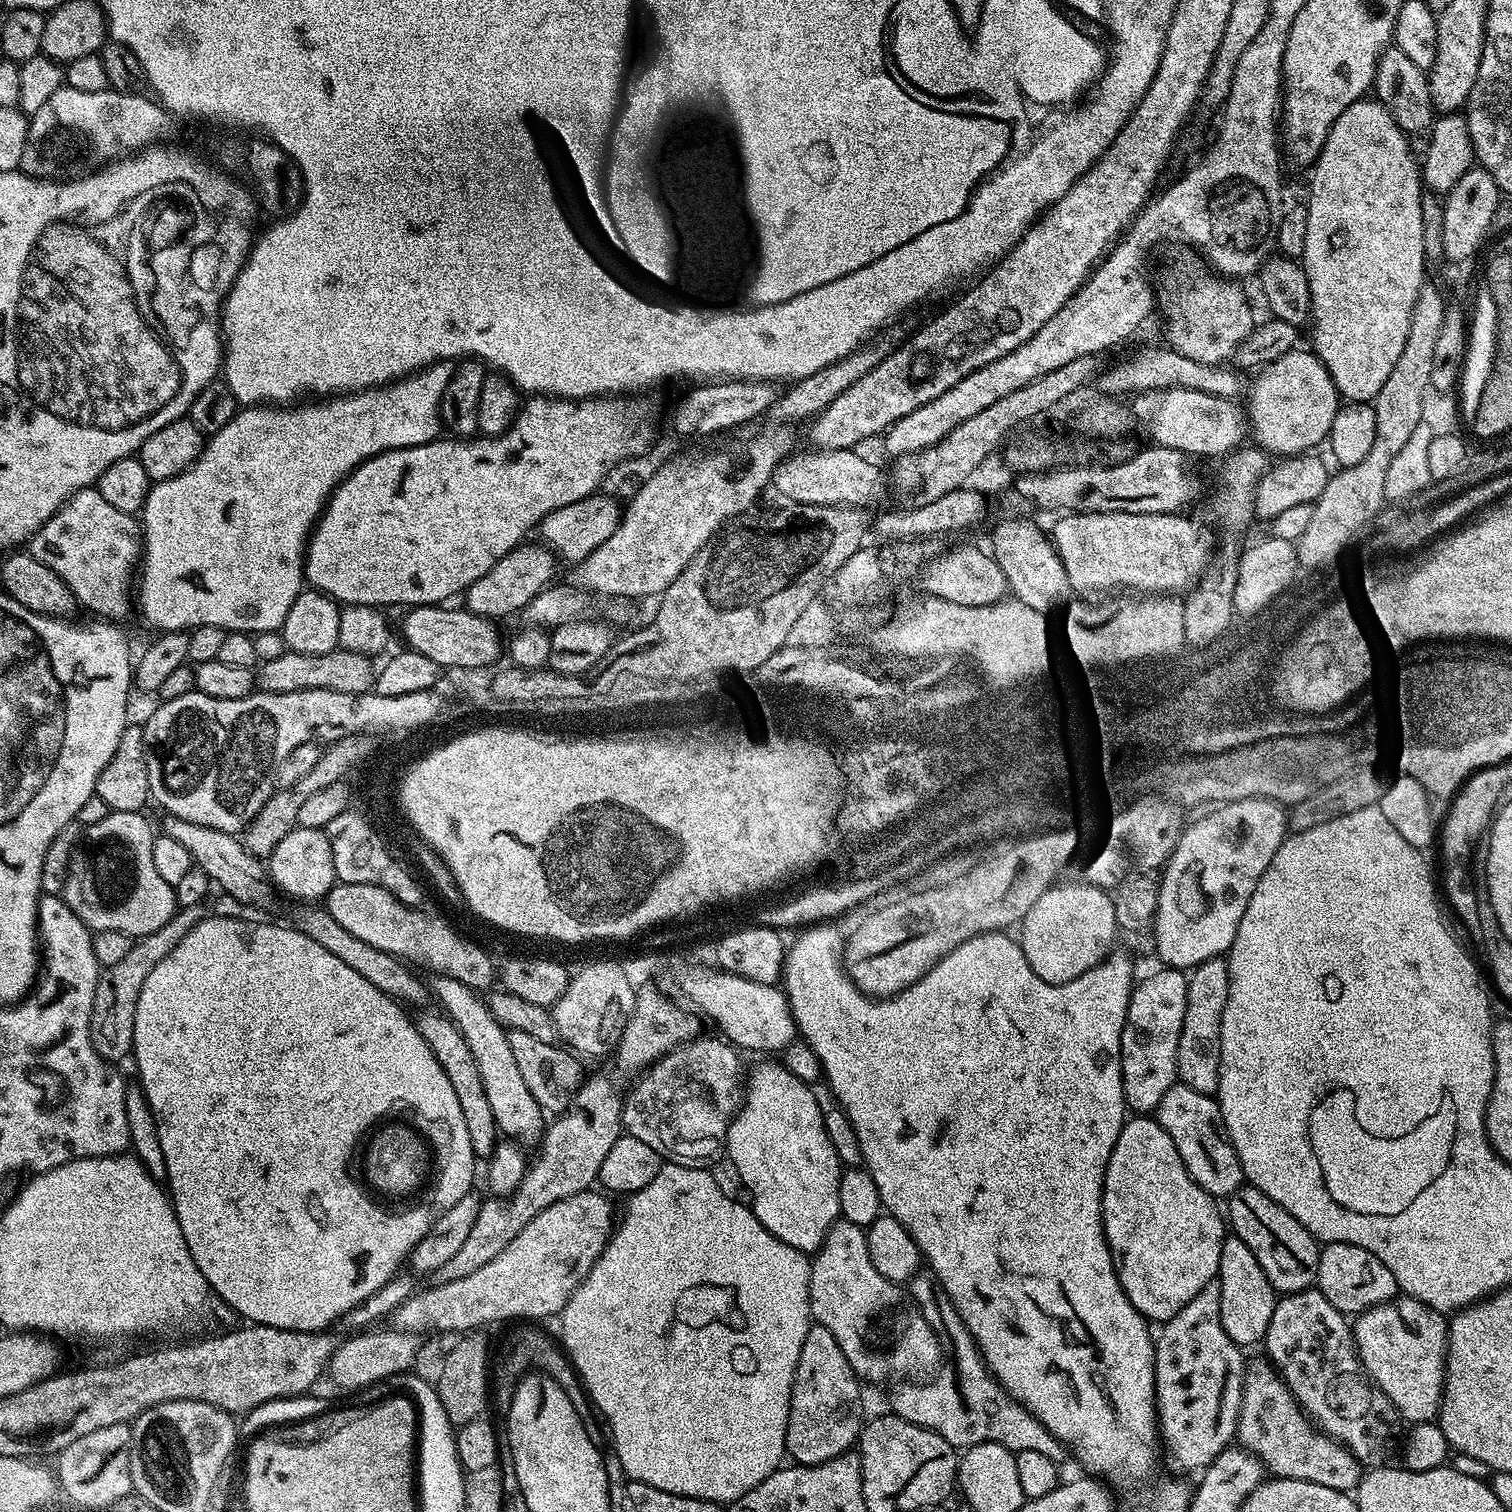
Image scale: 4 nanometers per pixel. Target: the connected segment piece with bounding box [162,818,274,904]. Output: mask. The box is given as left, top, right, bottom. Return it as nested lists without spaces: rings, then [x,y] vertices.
[[[165,819],[163,835],[174,838],[181,846],[186,846],[192,855],[192,863],[203,870],[217,889],[221,888],[228,896],[233,896],[240,904],[264,904],[268,895],[274,892],[263,859],[244,849],[243,839],[239,835],[214,830],[210,826],[198,826],[185,820]]]

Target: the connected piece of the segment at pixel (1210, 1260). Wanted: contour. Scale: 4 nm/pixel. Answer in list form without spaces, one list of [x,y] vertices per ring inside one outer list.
[[[1136,1114],[1125,1119],[1118,1142],[1114,1142],[1114,1150],[1104,1168],[1104,1237],[1108,1239],[1118,1282],[1126,1298],[1130,1298],[1145,1320],[1167,1322],[1186,1306],[1186,1302],[1190,1302],[1190,1298],[1203,1293],[1206,1282],[1217,1279],[1226,1220],[1221,1209],[1220,1212],[1216,1209],[1216,1204],[1214,1197],[1190,1178],[1174,1146],[1174,1138],[1162,1130],[1155,1118]]]

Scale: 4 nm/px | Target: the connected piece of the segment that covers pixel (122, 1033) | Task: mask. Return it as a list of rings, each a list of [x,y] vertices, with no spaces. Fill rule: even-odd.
[[[199,907],[180,908],[175,916],[158,930],[146,936],[139,937],[125,957],[116,965],[103,969],[100,973],[98,986],[95,987],[94,1006],[91,1008],[91,1040],[94,1050],[106,1061],[117,1062],[124,1055],[132,1052],[134,1018],[137,1014],[137,1000],[141,988],[145,985],[150,972],[178,946],[186,934],[190,934],[192,927],[202,918]]]

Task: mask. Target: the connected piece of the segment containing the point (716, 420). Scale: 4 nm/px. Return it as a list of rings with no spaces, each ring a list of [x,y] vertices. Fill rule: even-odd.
[[[728,380],[706,382],[688,392],[668,412],[668,428],[676,436],[708,436],[738,424],[748,424],[755,416],[771,409],[778,395],[777,389],[768,382],[750,380]]]

